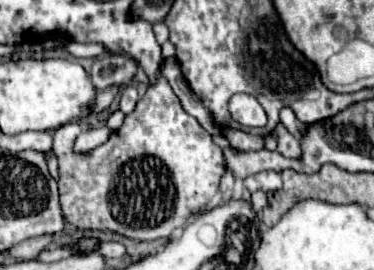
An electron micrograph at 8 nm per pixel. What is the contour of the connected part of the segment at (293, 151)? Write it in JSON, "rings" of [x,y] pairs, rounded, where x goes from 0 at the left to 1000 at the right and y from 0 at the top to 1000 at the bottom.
{"rings":[[[743,459],[733,481],[741,511],[741,559],[765,585],[797,589],[807,585],[807,541],[802,526],[754,467]]]}

